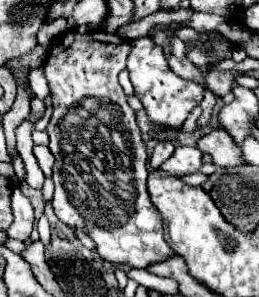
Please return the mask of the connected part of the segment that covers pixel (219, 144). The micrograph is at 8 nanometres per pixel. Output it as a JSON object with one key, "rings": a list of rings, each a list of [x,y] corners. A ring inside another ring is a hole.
{"rings":[[[222,128],[212,130],[212,132],[208,132],[206,136],[202,136],[202,138],[198,140],[196,148],[198,148],[200,152],[210,154],[216,166],[228,168],[228,166],[242,164],[240,148],[234,146],[234,142],[230,142],[230,134],[226,134],[226,130],[222,130]]]}

